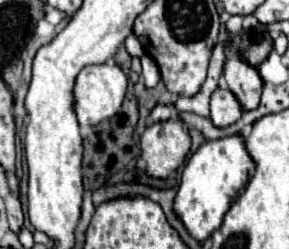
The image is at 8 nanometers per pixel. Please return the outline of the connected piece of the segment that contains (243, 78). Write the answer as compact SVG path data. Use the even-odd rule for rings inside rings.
M237 51L233 55L227 53L223 75L227 79L229 91L237 97L241 111L253 111L259 107L263 81L257 69L251 69L251 65L247 65L247 61L243 61Z

